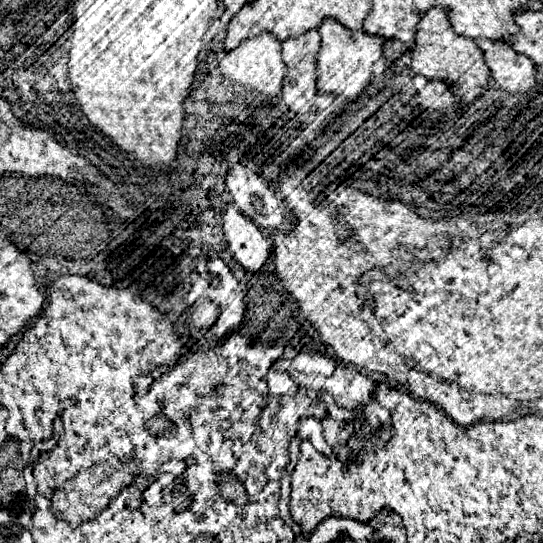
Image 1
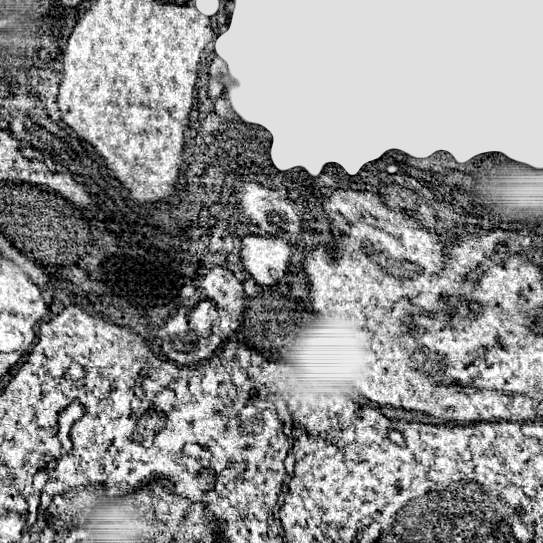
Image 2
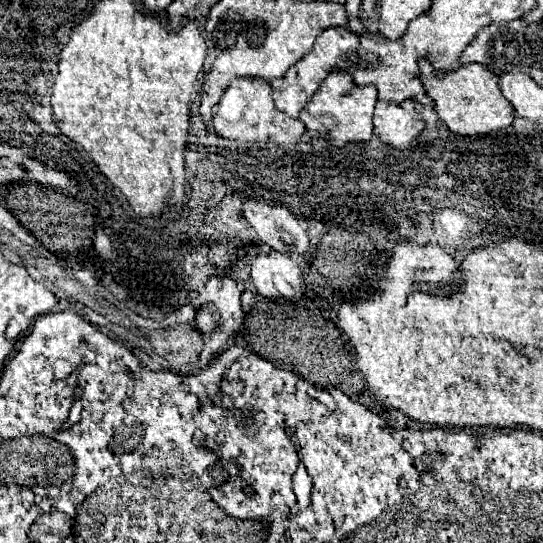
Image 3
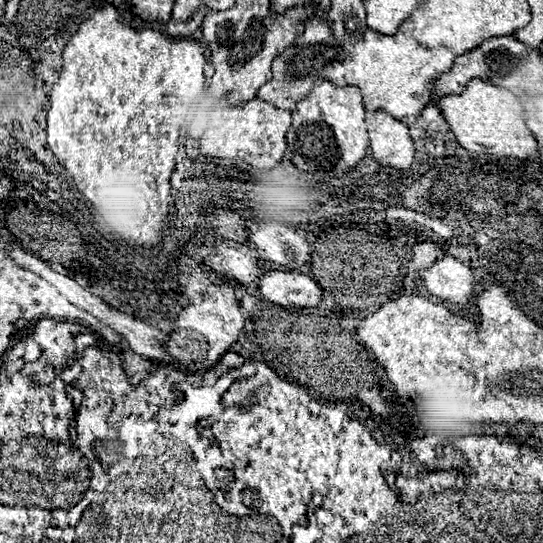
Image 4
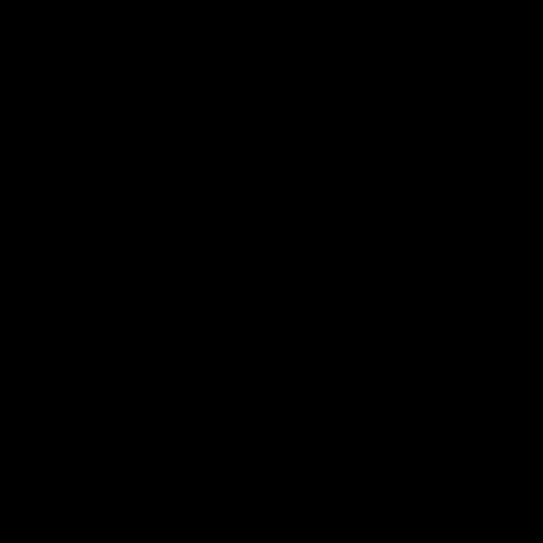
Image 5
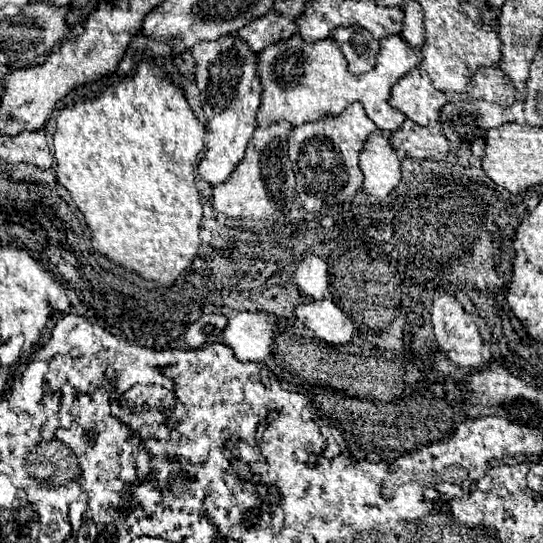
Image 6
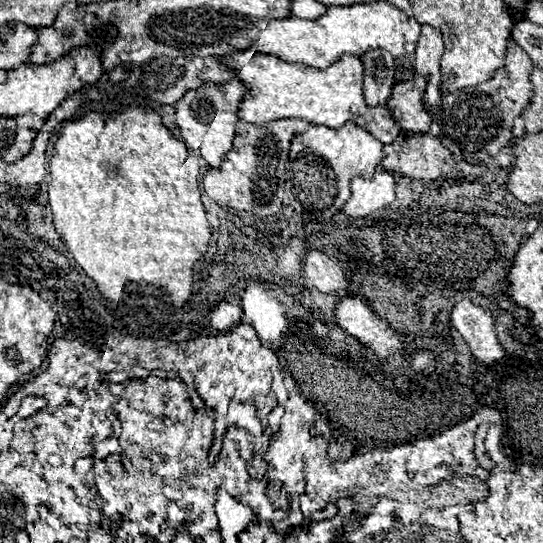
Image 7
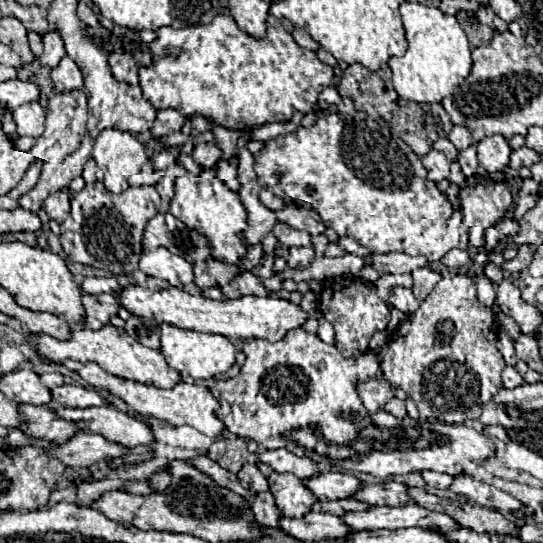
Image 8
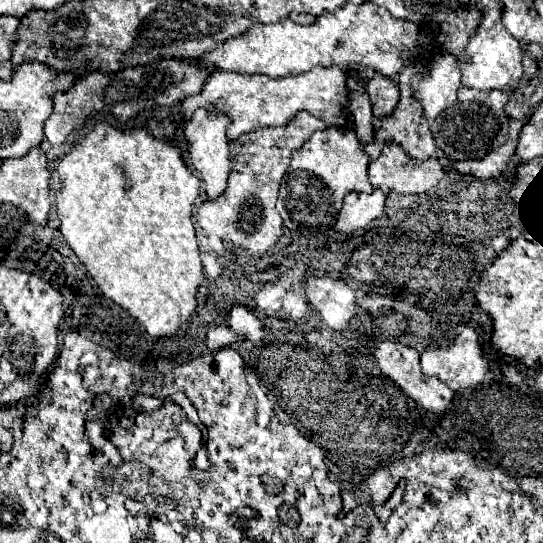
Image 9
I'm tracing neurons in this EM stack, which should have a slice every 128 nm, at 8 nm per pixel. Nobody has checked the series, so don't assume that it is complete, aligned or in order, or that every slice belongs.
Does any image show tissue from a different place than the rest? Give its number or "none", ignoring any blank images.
8

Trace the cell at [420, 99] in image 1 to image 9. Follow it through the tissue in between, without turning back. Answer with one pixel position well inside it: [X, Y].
[359, 208]

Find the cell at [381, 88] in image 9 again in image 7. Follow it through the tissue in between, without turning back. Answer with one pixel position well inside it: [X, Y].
[407, 101]

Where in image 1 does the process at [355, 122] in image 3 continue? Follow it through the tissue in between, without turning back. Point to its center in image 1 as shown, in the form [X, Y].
[346, 59]

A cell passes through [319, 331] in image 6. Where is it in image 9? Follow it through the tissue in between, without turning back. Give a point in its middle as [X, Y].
[403, 364]

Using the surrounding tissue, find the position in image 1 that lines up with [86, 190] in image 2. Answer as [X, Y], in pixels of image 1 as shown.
[100, 186]

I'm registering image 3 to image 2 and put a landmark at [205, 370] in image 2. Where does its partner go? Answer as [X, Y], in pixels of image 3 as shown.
[202, 371]

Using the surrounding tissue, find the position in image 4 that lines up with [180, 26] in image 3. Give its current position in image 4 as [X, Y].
[186, 24]

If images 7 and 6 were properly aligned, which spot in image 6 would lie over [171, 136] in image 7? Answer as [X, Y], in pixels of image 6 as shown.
[187, 141]

